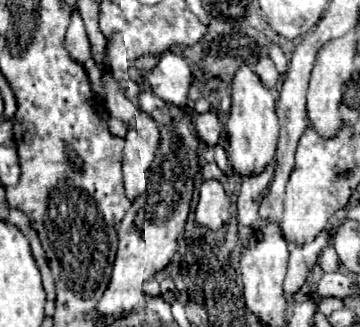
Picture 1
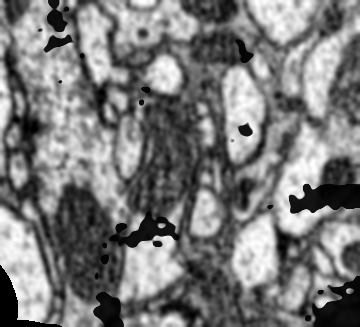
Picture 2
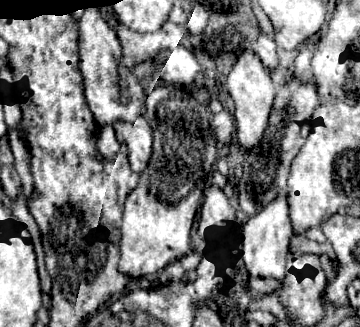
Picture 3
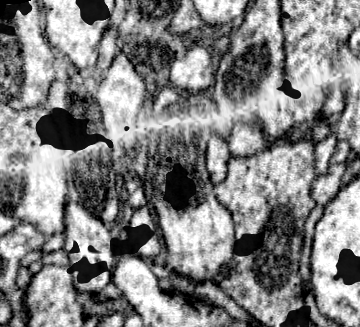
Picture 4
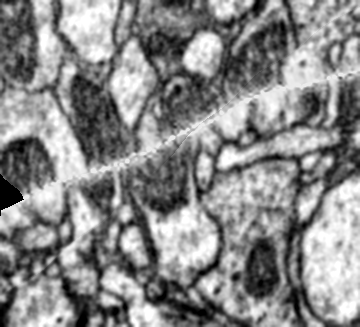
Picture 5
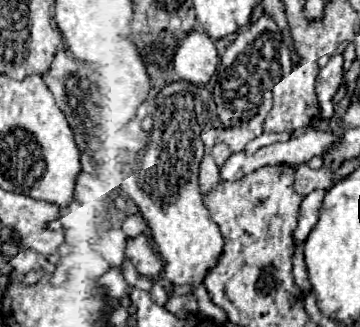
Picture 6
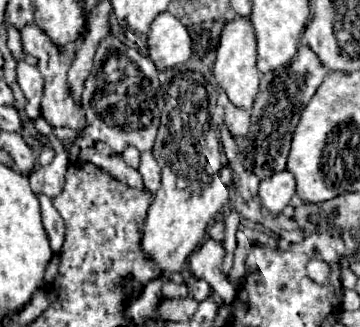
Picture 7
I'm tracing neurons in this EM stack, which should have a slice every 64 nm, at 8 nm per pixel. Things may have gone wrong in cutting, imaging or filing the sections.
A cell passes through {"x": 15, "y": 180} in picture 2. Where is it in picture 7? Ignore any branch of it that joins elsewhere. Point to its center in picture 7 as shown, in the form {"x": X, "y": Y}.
{"x": 55, "y": 227}

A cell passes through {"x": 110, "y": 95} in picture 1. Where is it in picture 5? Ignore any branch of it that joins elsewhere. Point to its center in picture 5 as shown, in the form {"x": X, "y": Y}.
{"x": 210, "y": 143}

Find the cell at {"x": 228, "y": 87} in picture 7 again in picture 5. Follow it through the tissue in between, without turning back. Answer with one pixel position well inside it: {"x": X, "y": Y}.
{"x": 132, "y": 81}

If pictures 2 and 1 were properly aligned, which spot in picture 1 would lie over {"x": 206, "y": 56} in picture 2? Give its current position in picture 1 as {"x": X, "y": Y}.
{"x": 214, "y": 54}

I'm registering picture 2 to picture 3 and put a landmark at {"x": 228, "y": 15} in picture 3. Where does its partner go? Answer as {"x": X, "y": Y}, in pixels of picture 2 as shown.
{"x": 217, "y": 19}

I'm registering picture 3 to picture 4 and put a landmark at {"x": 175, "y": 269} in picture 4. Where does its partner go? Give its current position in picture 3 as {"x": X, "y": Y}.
{"x": 182, "y": 256}

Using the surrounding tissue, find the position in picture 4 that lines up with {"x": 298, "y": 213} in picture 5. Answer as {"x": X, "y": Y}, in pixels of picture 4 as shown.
{"x": 309, "y": 205}

